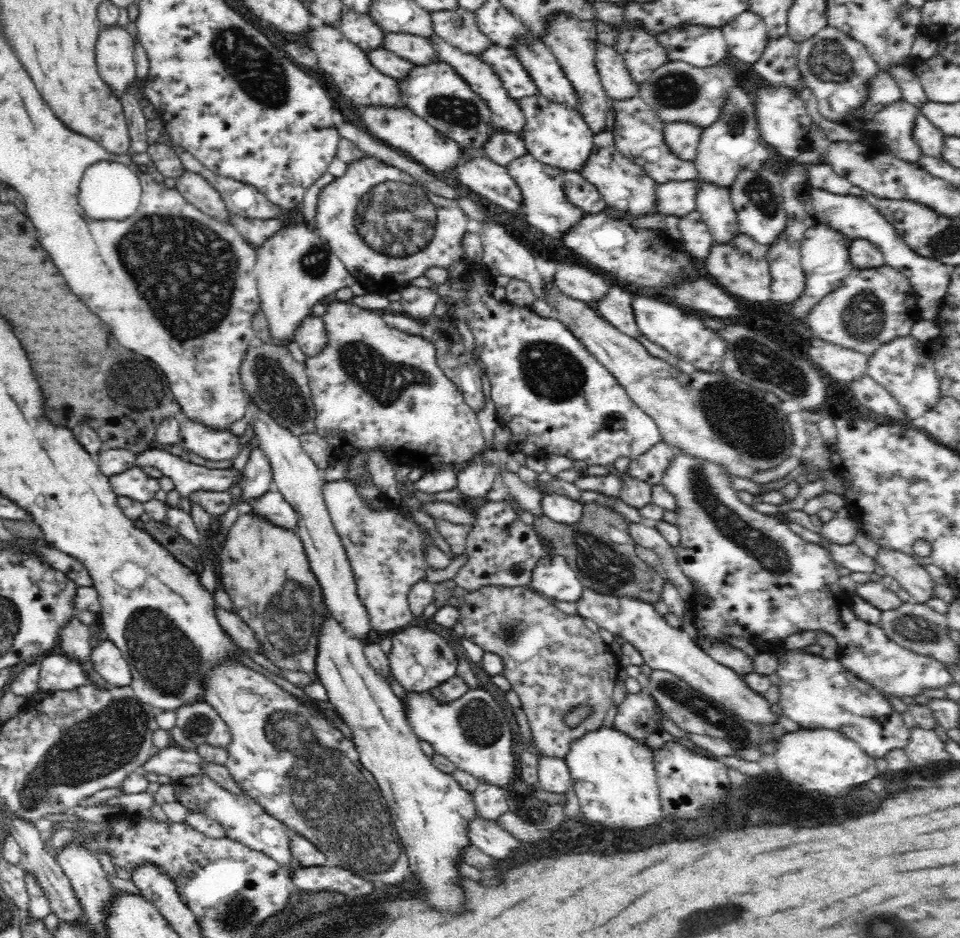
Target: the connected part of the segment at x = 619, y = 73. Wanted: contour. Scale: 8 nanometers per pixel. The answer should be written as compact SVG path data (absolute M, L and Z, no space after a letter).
M598 42L595 65L601 87L609 100L623 103L640 97L641 82L628 70L624 57L615 49Z

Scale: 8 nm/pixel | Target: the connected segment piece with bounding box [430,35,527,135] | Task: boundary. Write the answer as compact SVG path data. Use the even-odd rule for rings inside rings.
M437 35L430 37L430 39L435 42L436 50L439 52L439 60L448 61L470 83L472 90L482 95L486 103L490 105L490 108L494 111L494 122L498 125L498 128L502 127L504 131L509 131L511 134L522 135L527 124L527 113L524 112L519 99L512 98L508 94L507 88L504 87L496 69L488 64L488 61L485 61L482 56L466 54L440 39Z

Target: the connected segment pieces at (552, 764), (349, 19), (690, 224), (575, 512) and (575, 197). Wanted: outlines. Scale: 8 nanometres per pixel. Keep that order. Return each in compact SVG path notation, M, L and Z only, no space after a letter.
M541 755L538 778L537 786L548 795L565 793L573 786L565 757Z
M349 11L342 18L339 28L348 40L367 52L384 49L388 32L376 23L370 14L364 15Z
M690 212L682 217L679 229L687 253L702 259L708 259L711 256L715 245L708 225L700 212Z
M548 495L542 498L542 508L546 517L572 526L579 524L585 514L585 503L564 495Z
M564 172L564 195L568 201L582 208L588 215L607 211L598 188L581 172Z

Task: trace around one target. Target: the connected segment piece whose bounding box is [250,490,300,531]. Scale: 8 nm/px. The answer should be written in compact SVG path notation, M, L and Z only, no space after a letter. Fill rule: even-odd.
M278 490L266 492L264 496L260 497L260 500L256 500L250 507L264 513L274 523L293 531L296 531L300 526L300 517L292 508L292 503L287 501Z

